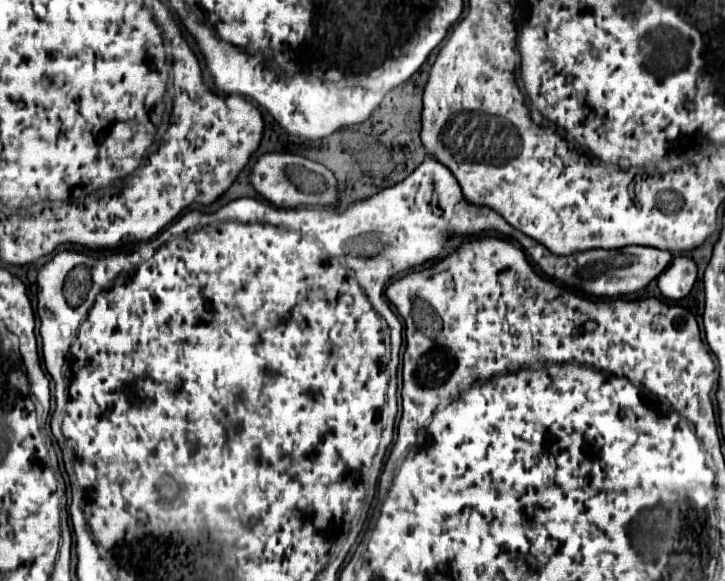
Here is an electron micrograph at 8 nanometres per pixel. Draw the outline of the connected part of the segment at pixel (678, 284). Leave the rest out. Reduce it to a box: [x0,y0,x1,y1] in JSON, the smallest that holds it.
[658,256,696,300]

